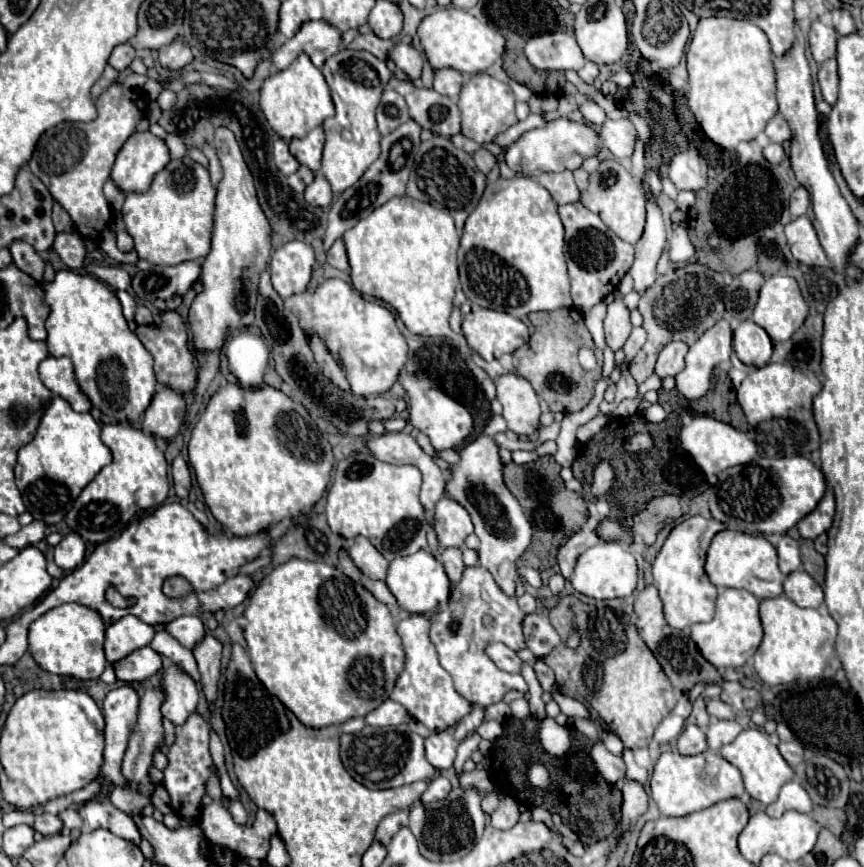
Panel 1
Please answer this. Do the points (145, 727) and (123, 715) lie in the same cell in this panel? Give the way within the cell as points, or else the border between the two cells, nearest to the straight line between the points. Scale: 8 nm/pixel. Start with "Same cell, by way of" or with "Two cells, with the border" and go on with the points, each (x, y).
Two cells, with the border (128, 785), (121, 768), (129, 745), (129, 736), (131, 736), (133, 724), (136, 724), (137, 721), (137, 708), (139, 708), (140, 697)

